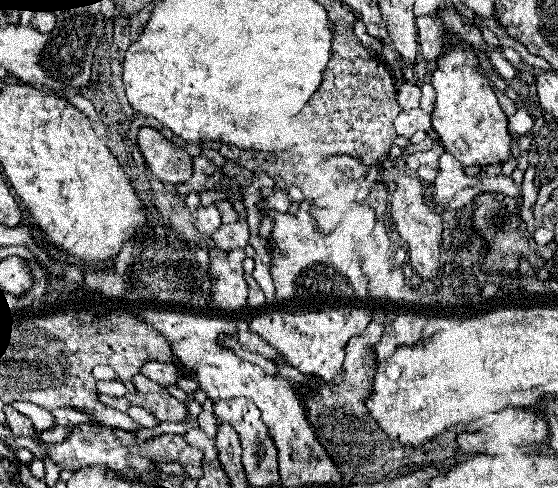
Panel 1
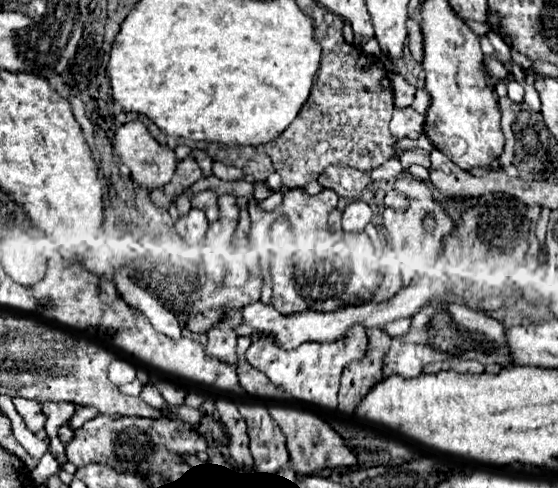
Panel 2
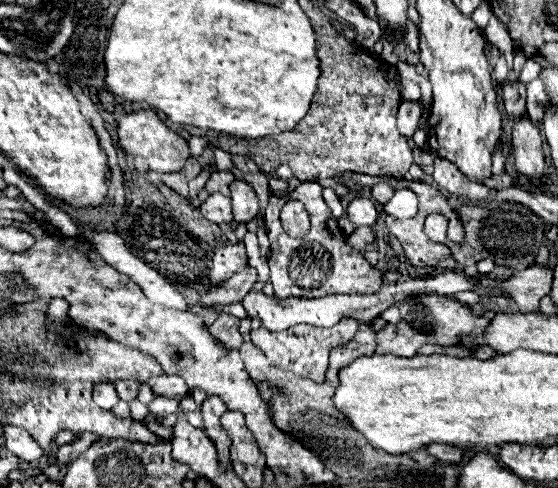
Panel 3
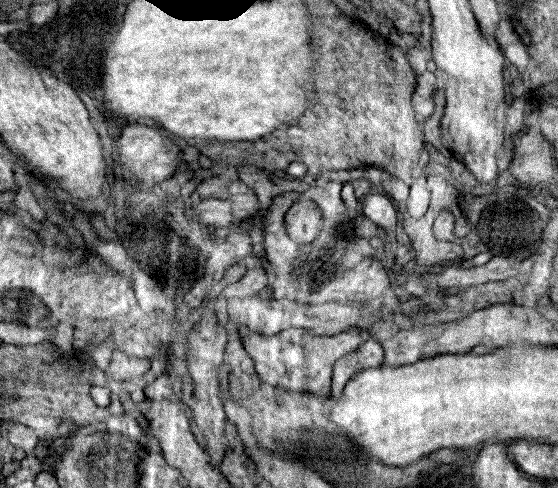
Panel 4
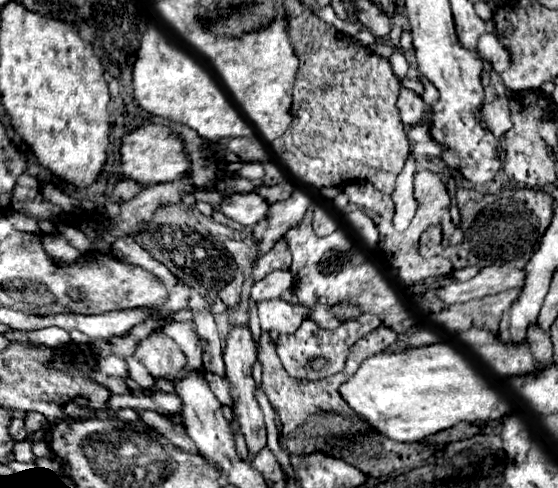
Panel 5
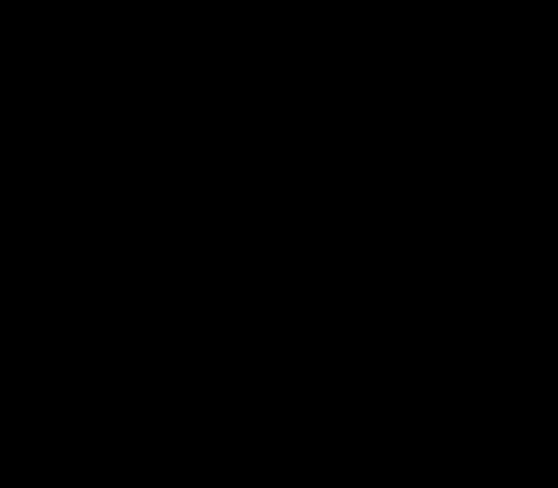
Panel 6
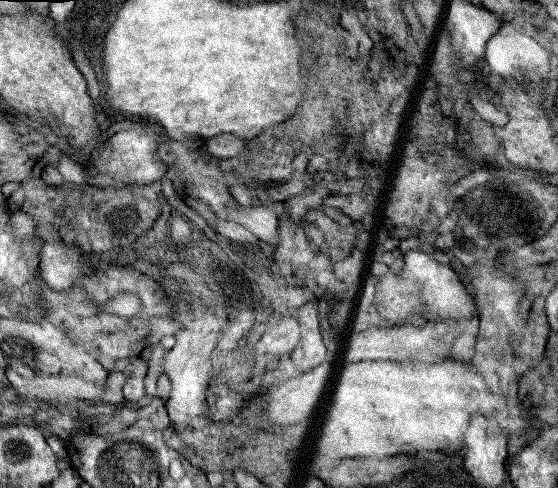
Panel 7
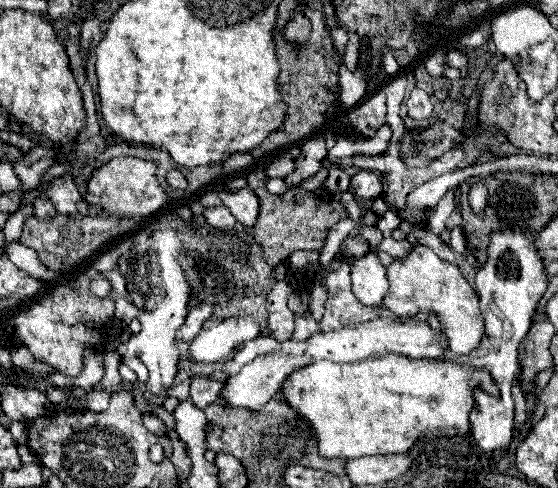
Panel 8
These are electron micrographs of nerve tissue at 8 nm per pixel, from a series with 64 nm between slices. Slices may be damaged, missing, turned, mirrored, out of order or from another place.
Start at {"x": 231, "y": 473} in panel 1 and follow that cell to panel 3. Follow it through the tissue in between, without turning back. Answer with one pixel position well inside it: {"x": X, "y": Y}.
{"x": 213, "y": 409}

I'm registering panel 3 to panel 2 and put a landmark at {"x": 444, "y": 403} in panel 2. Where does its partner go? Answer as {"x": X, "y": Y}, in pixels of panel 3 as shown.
{"x": 436, "y": 383}

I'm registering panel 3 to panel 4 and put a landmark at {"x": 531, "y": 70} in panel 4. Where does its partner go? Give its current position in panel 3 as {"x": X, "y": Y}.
{"x": 512, "y": 50}

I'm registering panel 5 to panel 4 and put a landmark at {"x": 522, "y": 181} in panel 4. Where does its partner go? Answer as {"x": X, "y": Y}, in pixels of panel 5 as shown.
{"x": 519, "y": 179}

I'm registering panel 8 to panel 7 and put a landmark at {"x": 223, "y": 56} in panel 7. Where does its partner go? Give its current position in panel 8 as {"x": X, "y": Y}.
{"x": 214, "y": 77}

